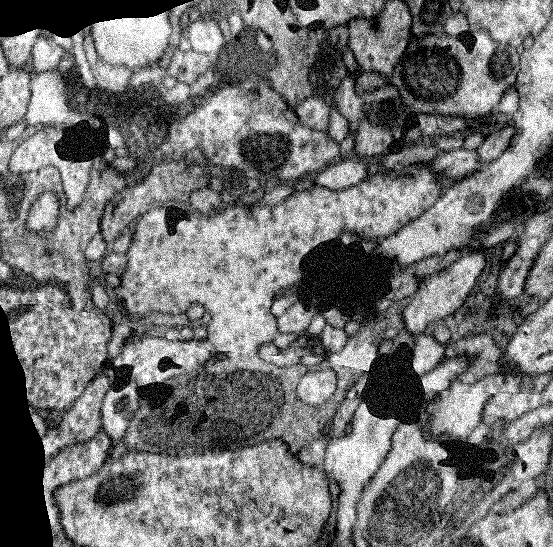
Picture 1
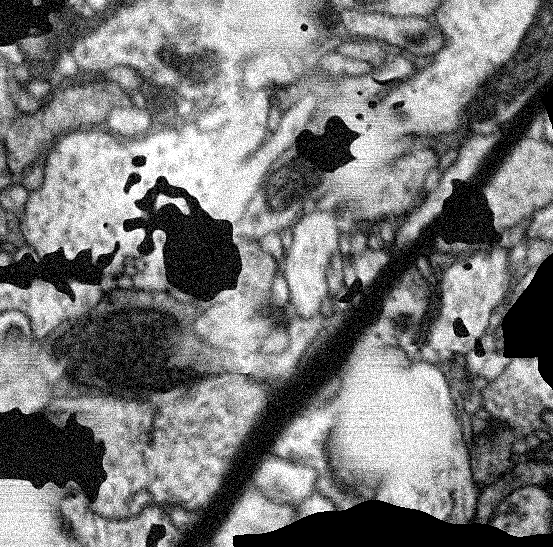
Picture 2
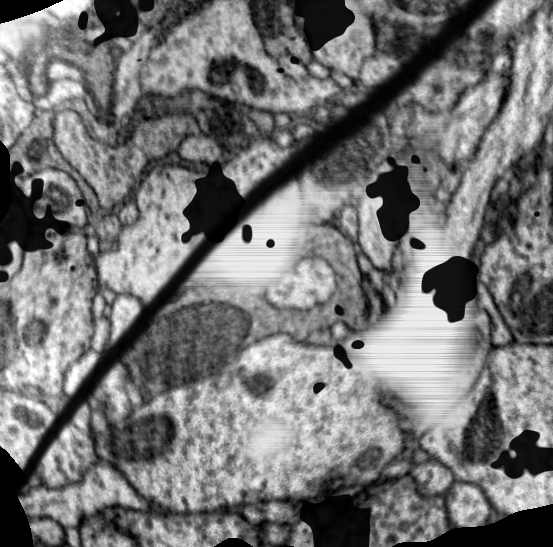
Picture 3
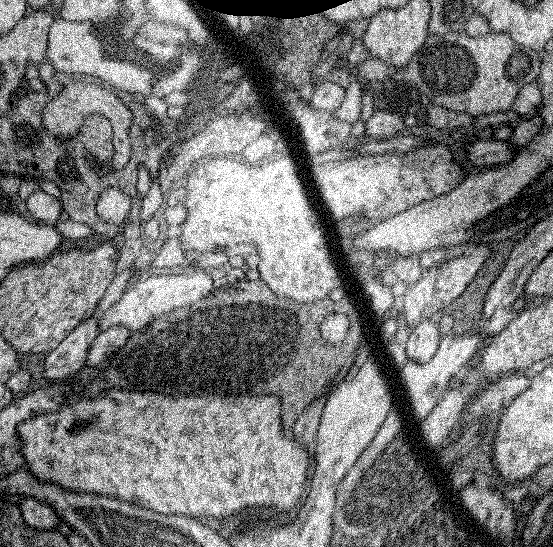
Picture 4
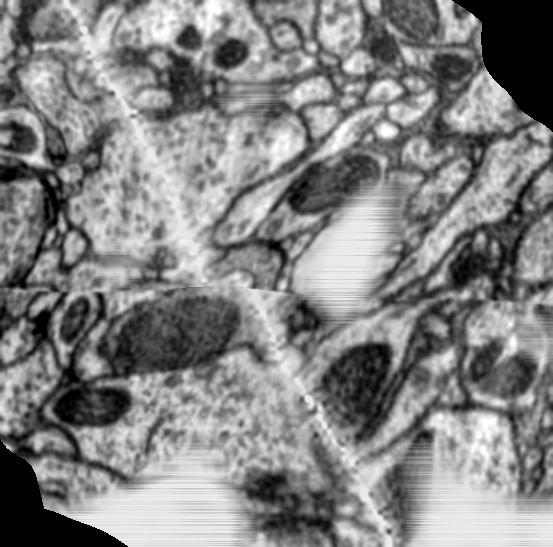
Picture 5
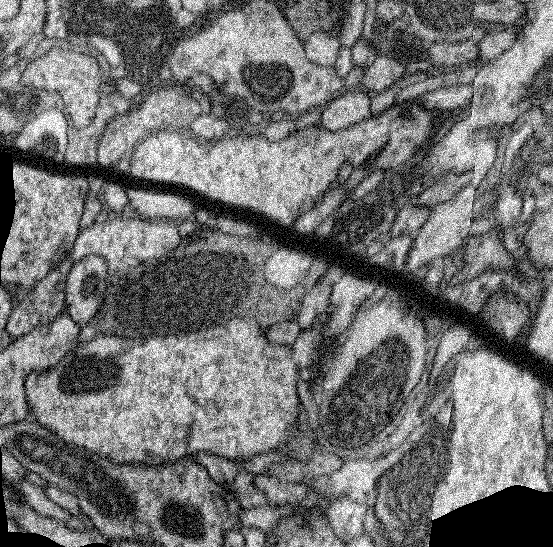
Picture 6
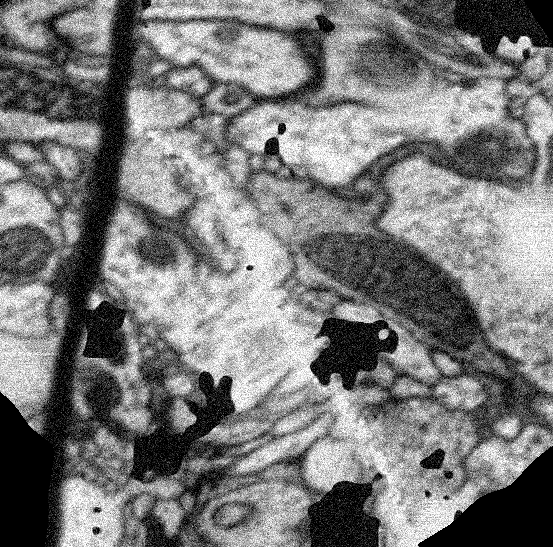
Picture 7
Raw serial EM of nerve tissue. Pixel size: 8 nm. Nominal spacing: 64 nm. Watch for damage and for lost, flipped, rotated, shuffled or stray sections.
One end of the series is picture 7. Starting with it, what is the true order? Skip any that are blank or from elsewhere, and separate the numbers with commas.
7, 4, 1, 6, 2, 5, 3

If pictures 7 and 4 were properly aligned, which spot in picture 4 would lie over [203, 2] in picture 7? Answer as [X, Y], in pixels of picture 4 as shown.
[470, 385]

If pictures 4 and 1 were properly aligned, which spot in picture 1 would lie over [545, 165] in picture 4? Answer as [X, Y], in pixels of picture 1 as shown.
[522, 168]

